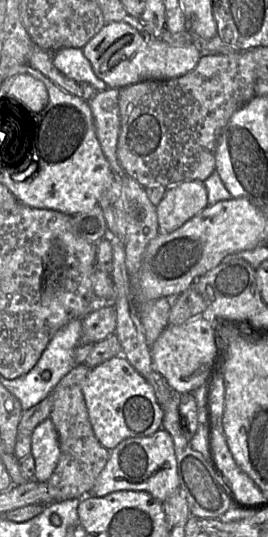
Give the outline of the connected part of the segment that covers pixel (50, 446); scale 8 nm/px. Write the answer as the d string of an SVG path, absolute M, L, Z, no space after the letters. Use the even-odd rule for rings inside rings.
M50 418L39 423L33 430L31 454L35 462L34 479L46 482L56 468L60 455L58 433Z

